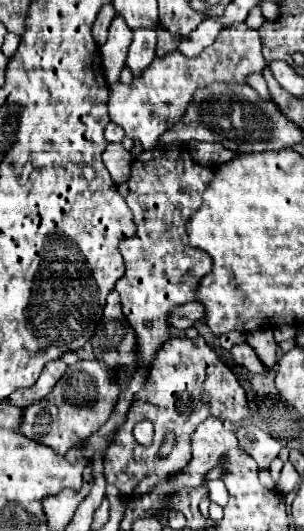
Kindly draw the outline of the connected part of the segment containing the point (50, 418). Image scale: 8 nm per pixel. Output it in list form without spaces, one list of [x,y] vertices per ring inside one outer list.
[[[78,360],[76,364],[68,366],[64,378],[54,386],[52,394],[44,398],[44,402],[36,402],[24,408],[24,422],[20,432],[32,440],[48,444],[58,454],[66,454],[72,446],[88,440],[100,426],[110,418],[120,390],[116,382],[116,374],[98,360]]]

